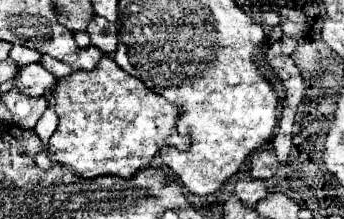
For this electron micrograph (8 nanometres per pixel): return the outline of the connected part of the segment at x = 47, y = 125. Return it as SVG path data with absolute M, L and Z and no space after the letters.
M52 110L44 112L44 118L34 126L34 132L40 136L40 140L46 144L46 140L52 136L52 132L58 126L58 116Z

